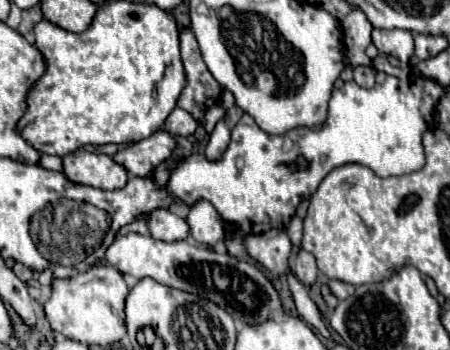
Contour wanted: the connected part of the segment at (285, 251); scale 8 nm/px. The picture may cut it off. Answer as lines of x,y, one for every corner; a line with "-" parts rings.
270,229
266,233
258,235
248,235
246,239
246,249
248,255
266,267
274,277
280,277
288,271
288,257
292,243
282,229

